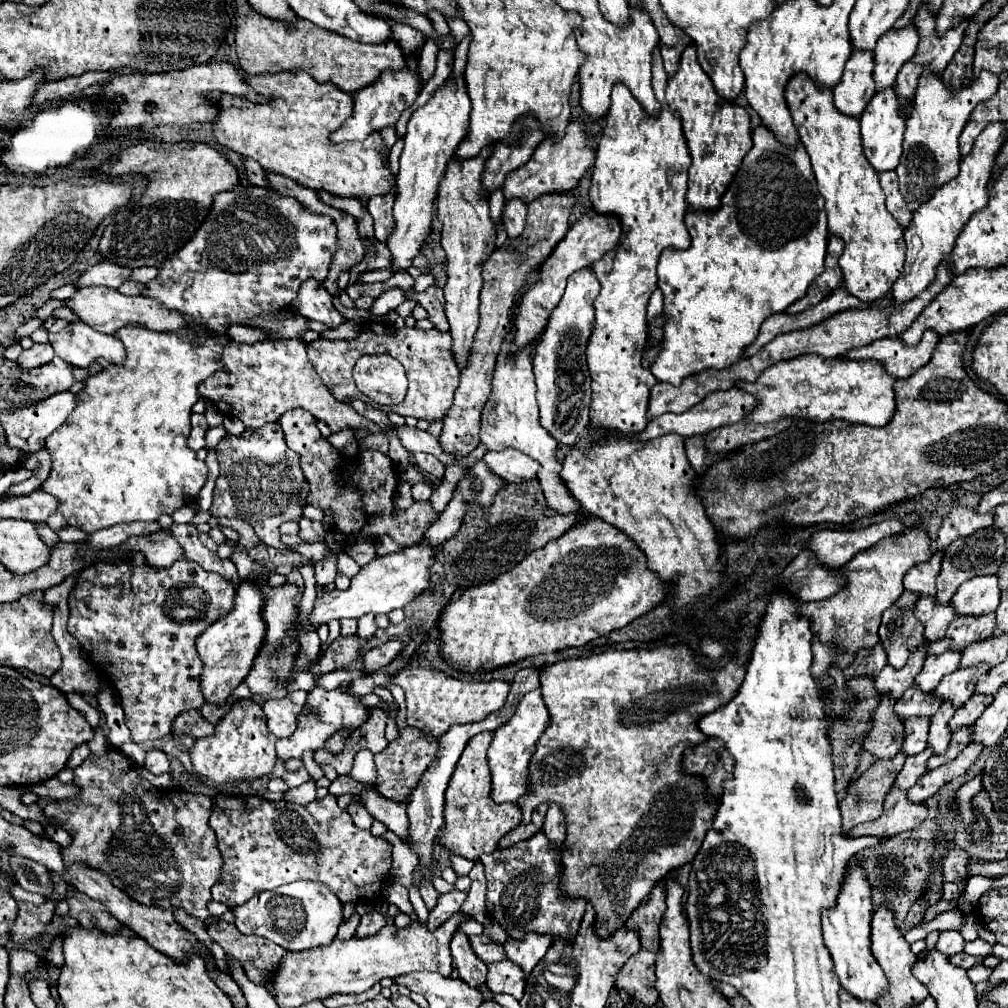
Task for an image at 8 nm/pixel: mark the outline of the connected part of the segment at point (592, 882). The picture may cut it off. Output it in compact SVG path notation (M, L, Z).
M746 626L744 630L740 630L736 636L738 658L730 660L726 666L722 666L722 670L698 670L698 664L694 662L694 656L686 646L658 646L654 650L608 650L604 654L594 654L588 658L558 660L554 664L544 664L540 668L540 692L542 692L542 700L550 712L550 726L544 730L544 734L536 742L536 752L530 758L528 794L520 796L516 800L516 804L522 810L522 824L530 822L532 812L540 804L554 802L562 808L564 818L566 818L566 840L562 844L560 890L568 898L584 898L584 900L592 902L594 912L596 912L594 932L598 938L608 938L608 934L614 934L620 926L624 926L626 920L630 918L630 914L642 904L642 900L652 892L652 888L664 876L668 876L670 870L676 870L676 868L682 868L684 864L690 864L694 860L694 856L698 854L706 832L712 828L712 822L716 816L716 802L708 802L704 798L706 786L704 786L702 778L682 772L682 752L688 746L696 746L706 740L706 736L700 734L698 718L728 704L734 698L734 694L738 692L738 688L744 680L744 674L746 674L744 664L746 664L750 650L754 646L754 638L756 638L754 626Z

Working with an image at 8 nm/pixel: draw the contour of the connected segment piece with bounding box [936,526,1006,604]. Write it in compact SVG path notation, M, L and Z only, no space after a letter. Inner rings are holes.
M994 526L984 528L984 530L976 530L976 534L970 536L960 536L956 538L956 542L952 542L952 546L948 546L948 550L944 550L944 558L942 558L942 568L940 574L936 578L936 598L940 604L948 604L952 600L952 594L956 594L958 586L974 576L982 576L982 574L996 574L998 566L1002 564L1006 552L1006 536L1002 530L996 530Z

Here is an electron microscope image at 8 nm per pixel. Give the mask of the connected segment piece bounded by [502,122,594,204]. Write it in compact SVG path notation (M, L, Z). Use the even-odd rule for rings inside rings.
M570 122L568 128L566 128L564 138L560 138L558 142L550 140L550 138L544 138L536 146L532 158L524 166L512 170L506 176L506 182L502 186L504 198L506 198L506 202L512 200L512 198L520 198L522 202L530 204L544 194L566 194L572 188L576 188L578 180L584 176L584 172L592 164L594 164L594 150L588 144L588 138L584 134L582 124L580 122Z

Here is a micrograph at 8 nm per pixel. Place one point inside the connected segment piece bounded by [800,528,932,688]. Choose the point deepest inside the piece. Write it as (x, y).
(874, 577)

